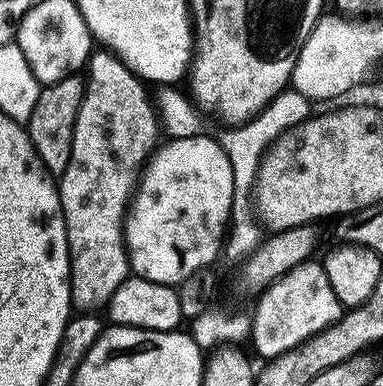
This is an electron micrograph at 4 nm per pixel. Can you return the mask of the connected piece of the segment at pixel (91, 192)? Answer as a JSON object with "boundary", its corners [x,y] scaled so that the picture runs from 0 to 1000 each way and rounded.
{"boundary":[[[245,130],[227,166],[227,202],[196,345],[185,365],[185,417],[154,456],[159,539],[180,637],[180,780],[204,808],[253,811],[282,788],[324,723],[339,720],[337,653],[326,645],[326,562],[342,508],[384,415],[413,378],[415,316],[402,259],[381,218],[360,205],[292,132]]]}

